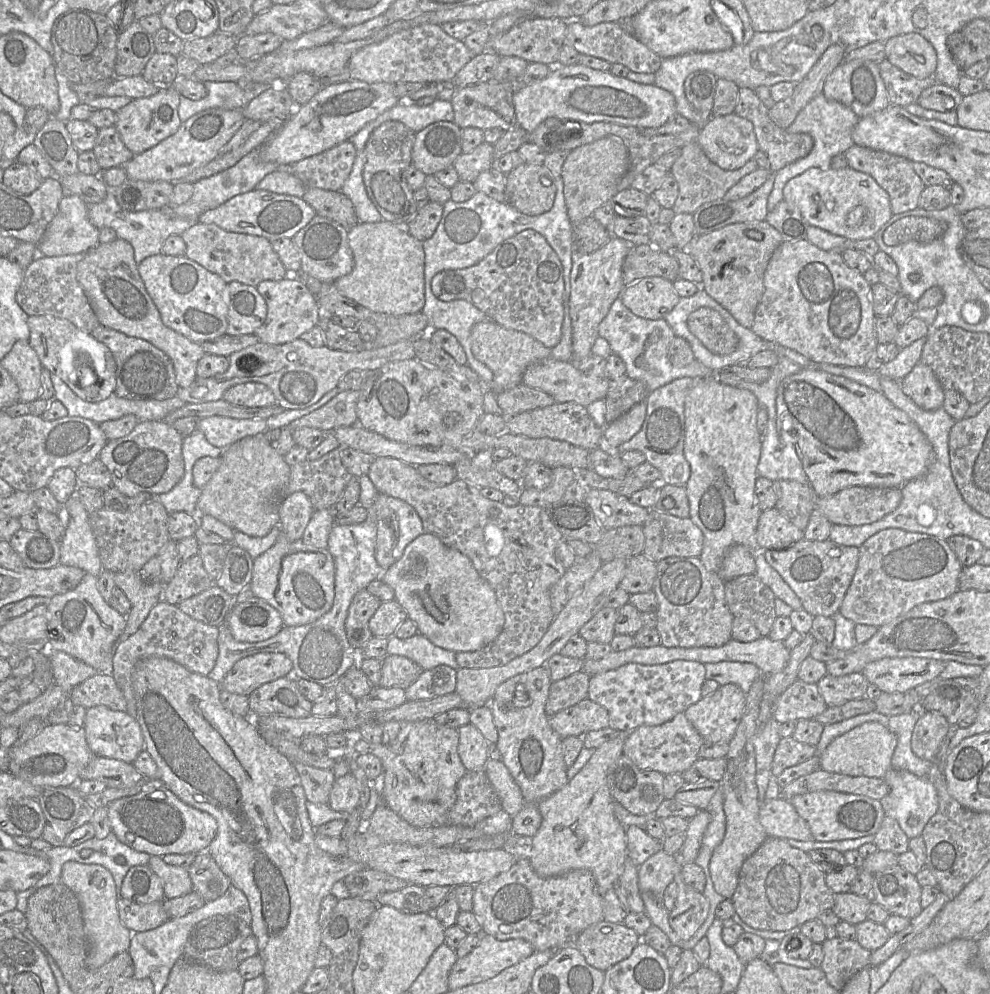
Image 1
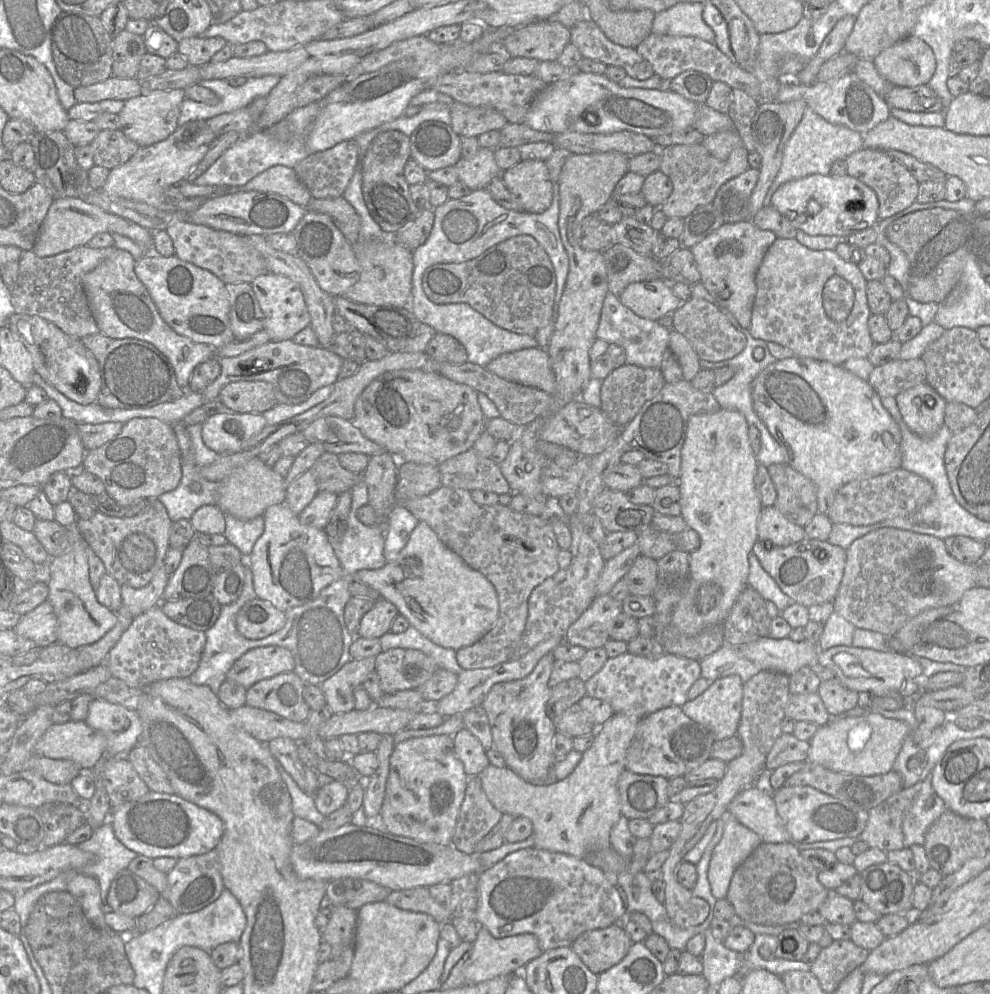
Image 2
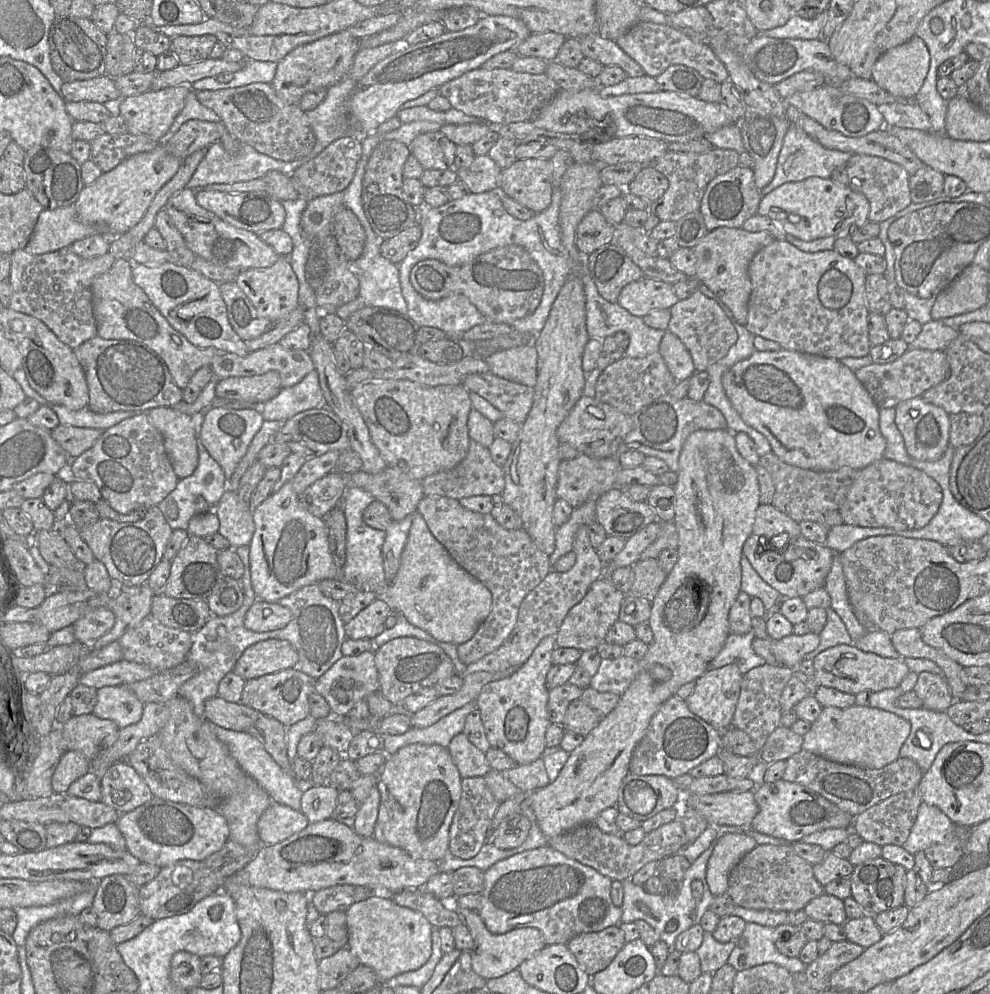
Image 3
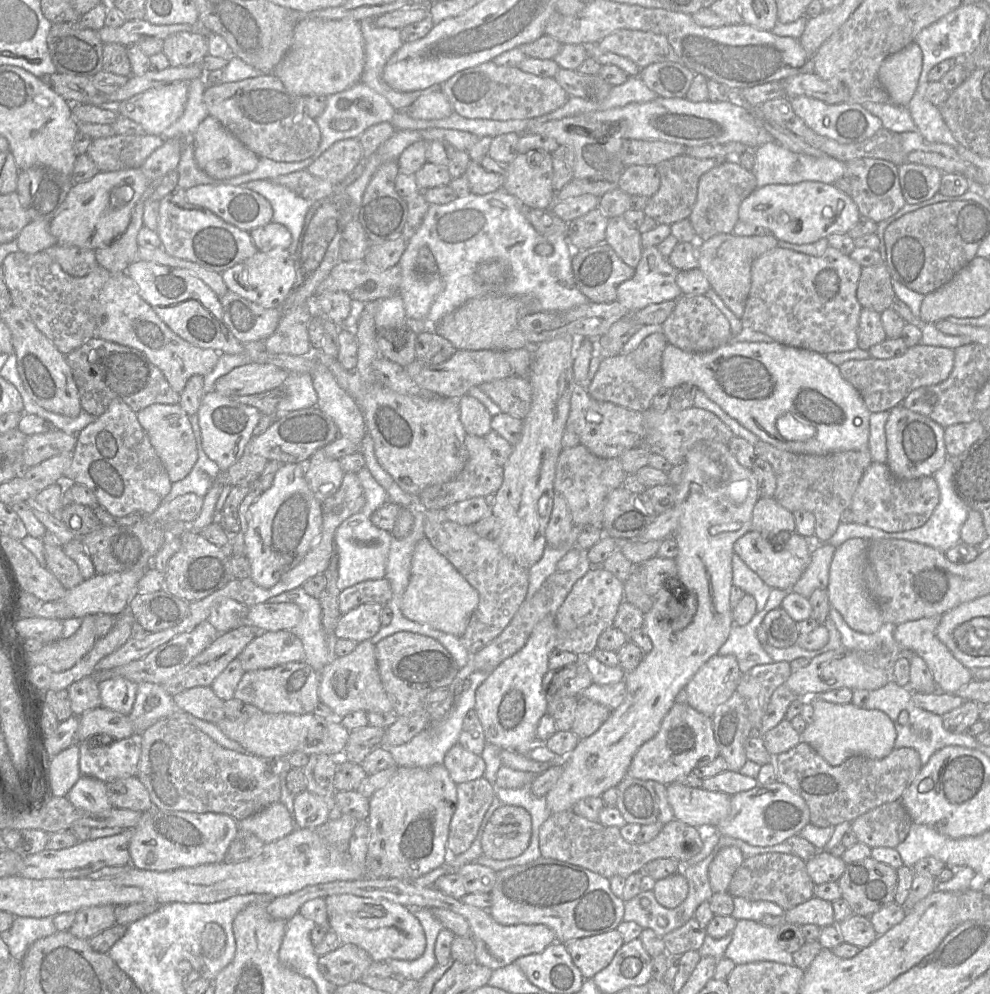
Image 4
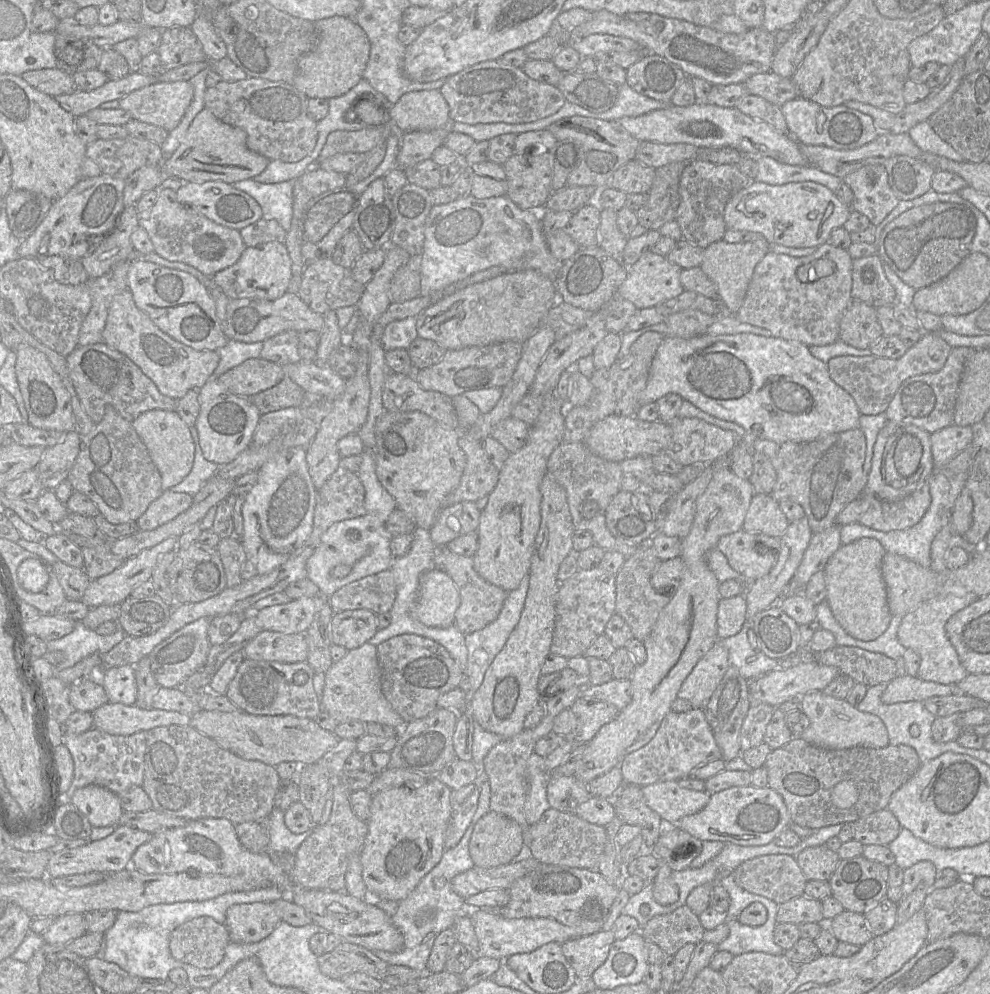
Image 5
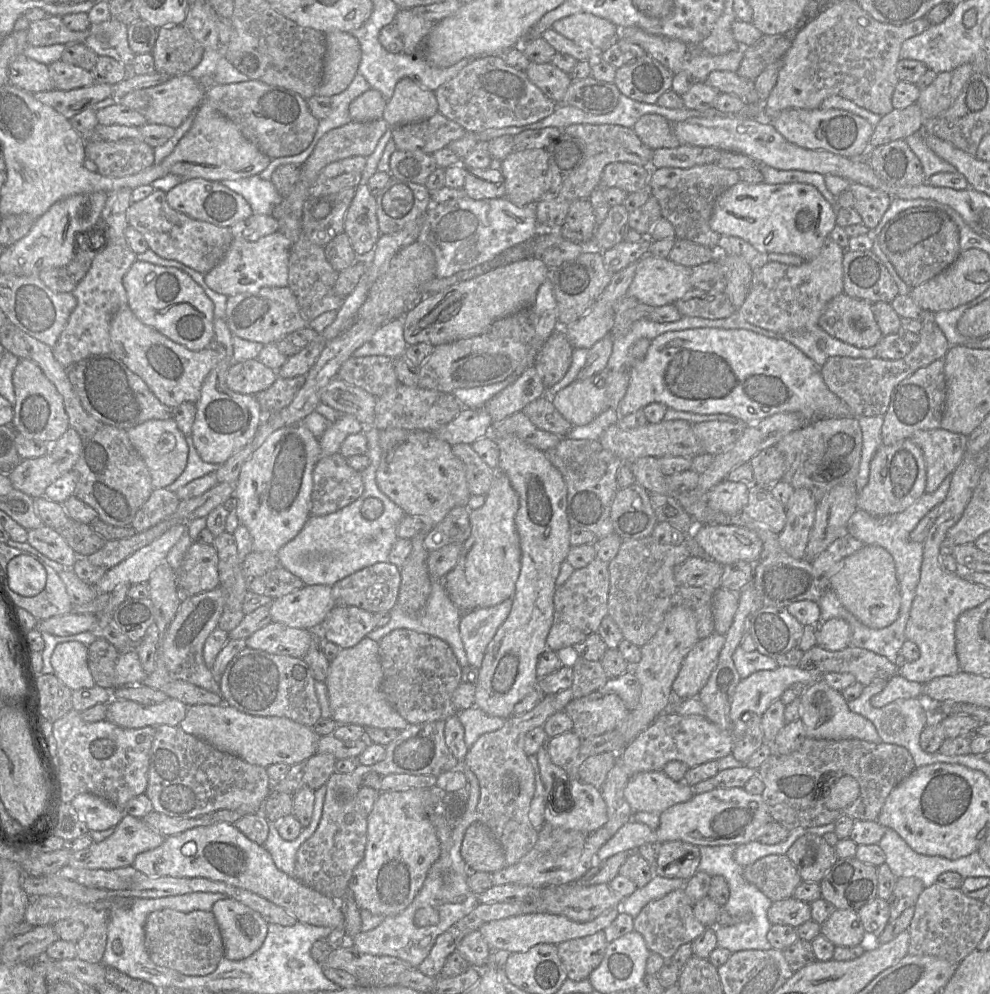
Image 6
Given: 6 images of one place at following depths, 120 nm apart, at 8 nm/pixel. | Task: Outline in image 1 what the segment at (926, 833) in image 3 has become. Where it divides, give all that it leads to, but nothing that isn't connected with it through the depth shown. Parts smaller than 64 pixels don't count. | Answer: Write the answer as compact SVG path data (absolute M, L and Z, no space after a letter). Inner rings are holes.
M890 768L884 776L884 780L889 786L888 794L880 801L885 815L894 818L908 839L922 835L923 829L932 816L939 808L937 791L927 777L916 776L906 770L896 770ZM916 816L919 823L916 826L910 826L908 819Z

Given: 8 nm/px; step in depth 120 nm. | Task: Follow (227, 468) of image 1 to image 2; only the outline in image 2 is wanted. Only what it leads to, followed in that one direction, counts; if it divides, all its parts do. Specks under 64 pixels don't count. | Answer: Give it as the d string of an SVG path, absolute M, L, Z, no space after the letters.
M255 457L236 468L221 481L220 495L216 505L225 514L231 514L242 520L253 519L262 516L269 506L284 502L287 486L285 477L264 464L259 457Z

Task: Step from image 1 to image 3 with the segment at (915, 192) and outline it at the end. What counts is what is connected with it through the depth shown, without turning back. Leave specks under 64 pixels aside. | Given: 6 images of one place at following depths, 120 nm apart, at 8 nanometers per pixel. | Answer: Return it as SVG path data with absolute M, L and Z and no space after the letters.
M854 154L845 164L848 186L863 194L870 205L868 219L871 222L883 222L912 203L909 190L910 174L900 165L884 158Z

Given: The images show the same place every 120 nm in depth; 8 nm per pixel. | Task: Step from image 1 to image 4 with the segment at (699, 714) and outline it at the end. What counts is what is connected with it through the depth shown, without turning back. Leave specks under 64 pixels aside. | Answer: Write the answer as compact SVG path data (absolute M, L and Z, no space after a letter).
M733 655L710 657L685 686L687 703L712 717L715 710L736 691L742 677Z

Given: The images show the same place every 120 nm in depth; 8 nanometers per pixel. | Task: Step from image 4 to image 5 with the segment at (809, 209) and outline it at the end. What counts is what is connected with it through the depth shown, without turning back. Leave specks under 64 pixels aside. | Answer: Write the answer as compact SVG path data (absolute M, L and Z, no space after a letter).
M752 181L728 201L724 221L727 229L759 233L769 244L808 248L828 242L831 232L843 226L851 210L834 192L816 182L769 185Z

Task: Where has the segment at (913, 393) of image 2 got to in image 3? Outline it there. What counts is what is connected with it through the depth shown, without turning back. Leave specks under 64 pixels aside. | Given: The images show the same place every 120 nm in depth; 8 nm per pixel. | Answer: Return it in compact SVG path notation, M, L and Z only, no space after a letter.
M917 396L900 402L895 407L895 424L900 431L909 456L918 461L934 461L940 458L949 444L949 414L942 408Z

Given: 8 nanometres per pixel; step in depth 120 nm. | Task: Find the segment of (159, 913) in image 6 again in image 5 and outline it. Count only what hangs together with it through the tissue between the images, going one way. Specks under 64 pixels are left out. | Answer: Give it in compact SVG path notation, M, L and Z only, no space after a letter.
M201 916L175 928L169 937L171 955L198 968L213 968L224 958L229 944L224 924L212 917Z

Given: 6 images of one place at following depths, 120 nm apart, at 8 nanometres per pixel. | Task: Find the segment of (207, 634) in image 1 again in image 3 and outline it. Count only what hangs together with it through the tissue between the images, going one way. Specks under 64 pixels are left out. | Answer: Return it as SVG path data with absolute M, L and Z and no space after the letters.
M147 616L138 626L126 632L118 642L122 648L124 660L145 664L156 672L164 672L187 659L192 646L191 637L192 634L187 631L164 626L151 616Z

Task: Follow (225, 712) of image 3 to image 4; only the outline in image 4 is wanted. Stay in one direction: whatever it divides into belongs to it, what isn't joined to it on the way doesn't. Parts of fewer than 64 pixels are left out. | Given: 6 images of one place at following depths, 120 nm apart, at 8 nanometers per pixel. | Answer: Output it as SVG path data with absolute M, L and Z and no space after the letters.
M199 686L184 690L173 696L177 710L187 712L199 719L217 723L224 719L224 701L211 687Z

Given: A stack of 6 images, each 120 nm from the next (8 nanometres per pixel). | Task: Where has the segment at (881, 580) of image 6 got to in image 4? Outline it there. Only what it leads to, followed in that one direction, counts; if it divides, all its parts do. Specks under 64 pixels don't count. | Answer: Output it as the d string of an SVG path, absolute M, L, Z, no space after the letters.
M852 538L836 548L829 569L827 587L829 604L841 614L852 630L863 634L873 634L884 624L879 606L870 595L864 580L870 541L872 540Z

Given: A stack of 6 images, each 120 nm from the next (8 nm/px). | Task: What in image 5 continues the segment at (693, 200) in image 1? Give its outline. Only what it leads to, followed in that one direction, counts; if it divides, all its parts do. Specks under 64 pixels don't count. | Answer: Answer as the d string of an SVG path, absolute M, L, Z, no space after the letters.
M673 162L655 169L655 177L648 192L648 200L637 211L638 223L648 230L659 230L666 222L675 220L680 204L679 181L687 162Z

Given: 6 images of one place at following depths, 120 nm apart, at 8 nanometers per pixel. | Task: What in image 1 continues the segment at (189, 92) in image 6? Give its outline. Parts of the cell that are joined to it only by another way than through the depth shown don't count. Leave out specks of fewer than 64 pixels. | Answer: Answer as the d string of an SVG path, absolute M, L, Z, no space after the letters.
M160 88L149 97L132 100L116 112L115 127L125 146L138 155L175 134L181 125L178 107L181 95L173 88Z

